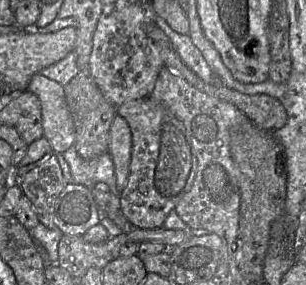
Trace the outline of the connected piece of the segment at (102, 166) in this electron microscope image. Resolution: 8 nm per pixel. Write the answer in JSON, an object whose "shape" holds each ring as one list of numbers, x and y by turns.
{"shape":[[72,146,62,153,62,155,69,164,72,183,93,188,97,183,102,182,109,186,110,191,117,191,118,193,115,167,109,152,86,160]]}

